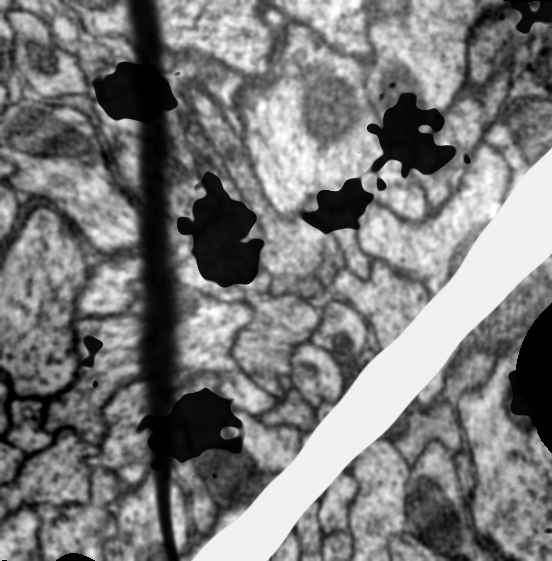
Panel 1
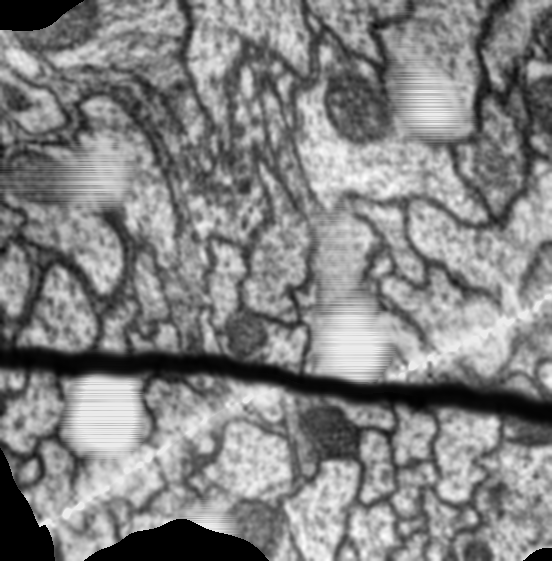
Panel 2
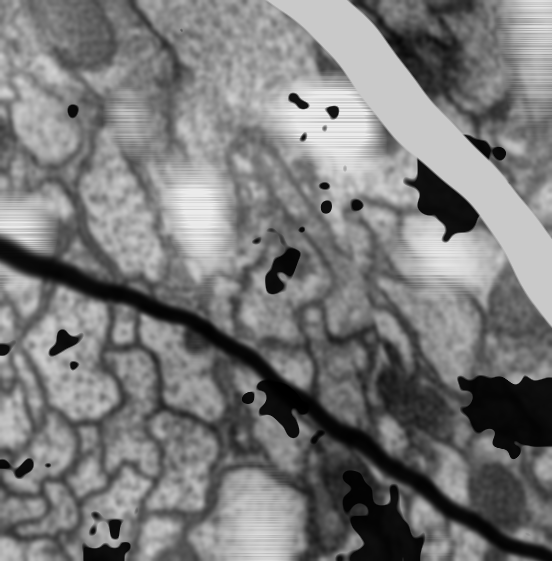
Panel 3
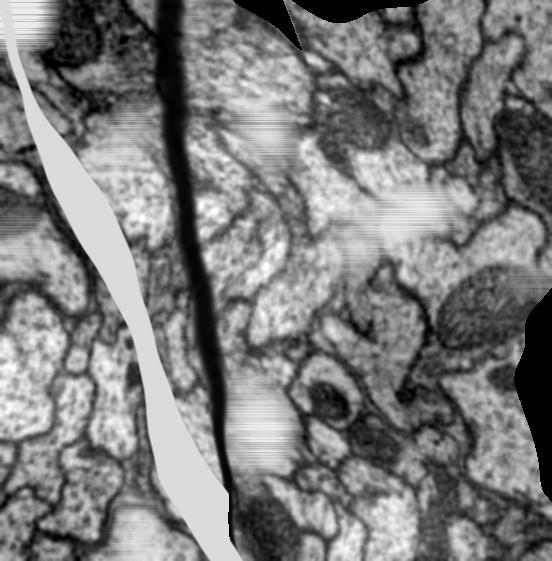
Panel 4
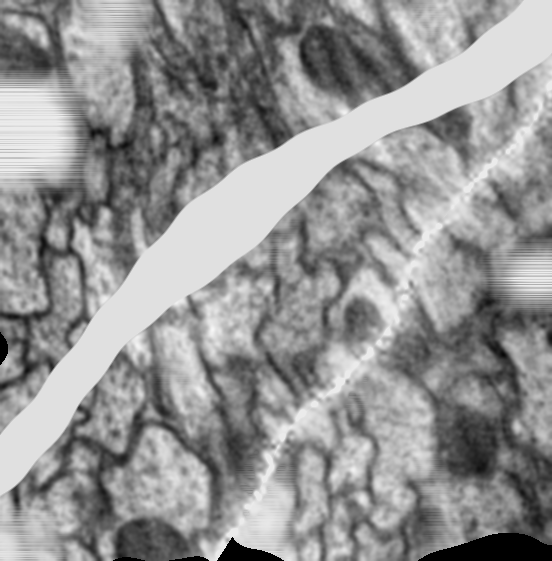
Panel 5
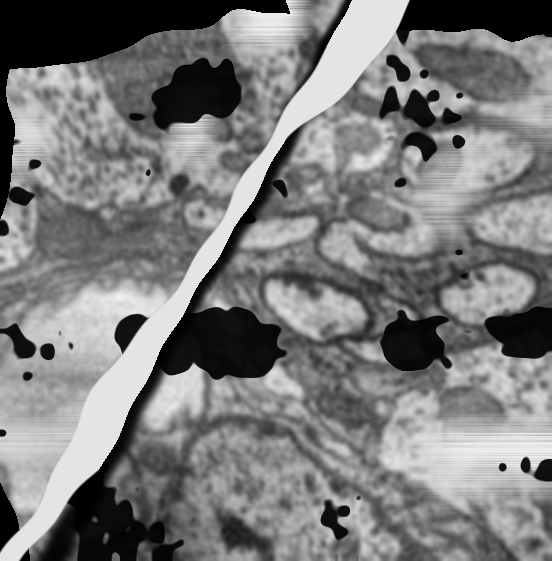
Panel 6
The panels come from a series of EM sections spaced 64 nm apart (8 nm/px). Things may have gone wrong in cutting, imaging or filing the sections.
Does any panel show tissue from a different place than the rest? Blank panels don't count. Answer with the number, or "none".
6

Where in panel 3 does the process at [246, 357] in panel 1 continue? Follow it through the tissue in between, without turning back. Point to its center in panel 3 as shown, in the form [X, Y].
[340, 408]

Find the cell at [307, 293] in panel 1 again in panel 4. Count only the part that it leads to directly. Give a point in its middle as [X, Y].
[297, 350]

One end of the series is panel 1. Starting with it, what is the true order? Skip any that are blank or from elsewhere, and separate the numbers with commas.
1, 2, 5, 4, 3

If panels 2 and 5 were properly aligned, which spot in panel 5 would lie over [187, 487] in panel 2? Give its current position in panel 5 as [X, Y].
[91, 479]

